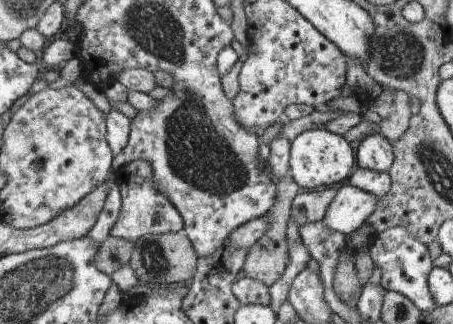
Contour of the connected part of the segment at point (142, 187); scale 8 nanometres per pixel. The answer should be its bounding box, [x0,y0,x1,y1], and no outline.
[110,159,184,243]

